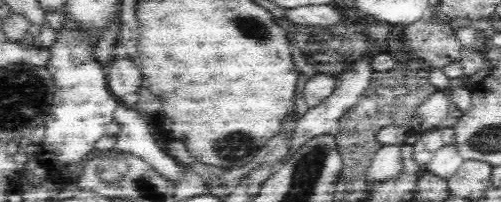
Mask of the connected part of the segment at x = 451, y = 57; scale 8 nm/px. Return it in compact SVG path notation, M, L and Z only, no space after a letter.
M421 19L400 29L402 30L403 38L405 38L405 44L409 46L410 58L416 58L426 66L431 65L434 68L442 69L446 65L453 63L453 61L460 60L464 71L463 76L467 78L475 75L483 66L484 51L478 49L478 47L464 49L457 40L456 31L444 22L437 20L429 22L427 19Z

